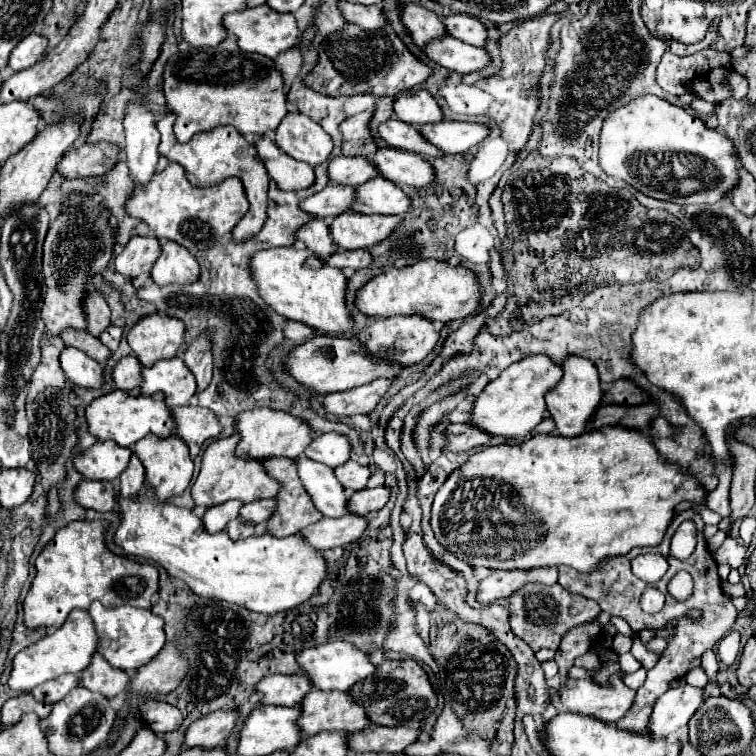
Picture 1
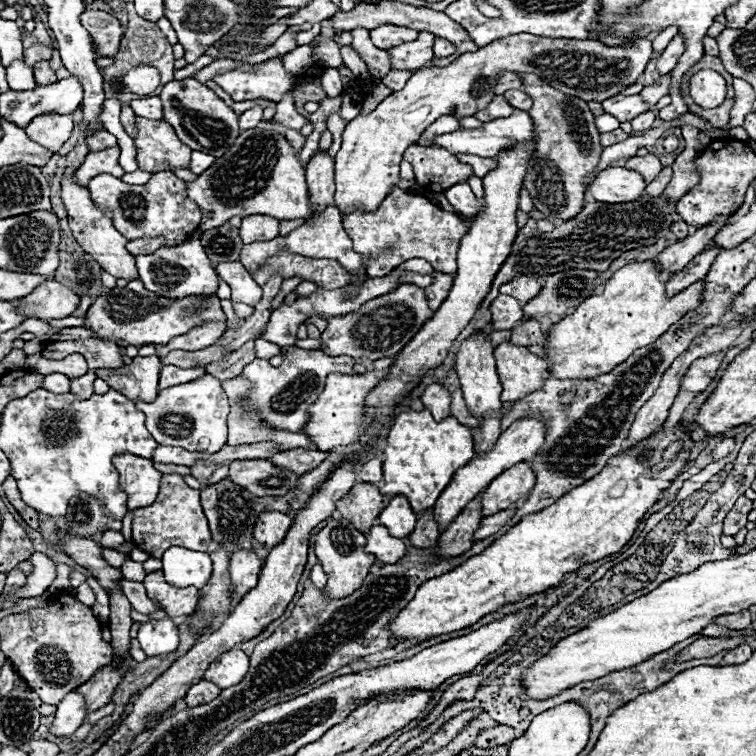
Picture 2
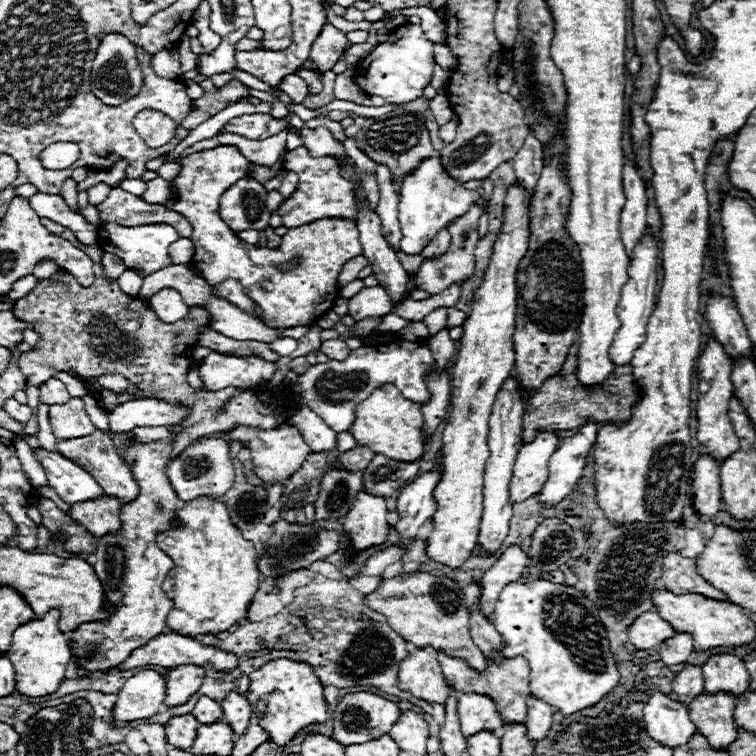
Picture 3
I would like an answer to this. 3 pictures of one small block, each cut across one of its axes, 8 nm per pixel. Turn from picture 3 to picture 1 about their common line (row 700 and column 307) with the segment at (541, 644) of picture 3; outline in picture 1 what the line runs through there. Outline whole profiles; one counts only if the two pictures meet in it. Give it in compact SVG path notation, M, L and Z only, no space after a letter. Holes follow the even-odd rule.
M144 486L136 498L118 494L118 504L120 524L114 532L114 542L128 556L158 562L170 578L182 580L198 596L238 602L260 614L276 614L306 602L326 578L322 554L298 536L274 538L262 534L234 542L226 532L208 534L196 514L170 502L158 502L150 486Z

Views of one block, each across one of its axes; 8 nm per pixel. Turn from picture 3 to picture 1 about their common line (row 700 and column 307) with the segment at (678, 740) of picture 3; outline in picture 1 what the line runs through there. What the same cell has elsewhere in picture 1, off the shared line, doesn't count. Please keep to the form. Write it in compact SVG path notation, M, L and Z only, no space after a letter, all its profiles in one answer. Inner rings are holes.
M326 642L314 648L306 648L296 656L296 662L300 664L302 672L308 676L310 684L318 690L350 690L352 684L358 680L370 676L374 672L374 666L370 664L368 656L360 652L356 646L348 642Z

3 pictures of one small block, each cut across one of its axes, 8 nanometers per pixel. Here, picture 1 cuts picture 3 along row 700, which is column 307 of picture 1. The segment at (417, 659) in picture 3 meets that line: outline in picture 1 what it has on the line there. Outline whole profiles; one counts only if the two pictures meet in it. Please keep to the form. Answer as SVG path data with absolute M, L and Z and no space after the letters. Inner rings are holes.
M254 408L246 410L242 414L236 414L234 428L240 436L240 442L236 446L236 458L246 460L266 460L266 458L296 458L300 456L306 446L312 442L310 426L306 426L300 418L292 414L284 414L280 410L266 410L266 408Z

